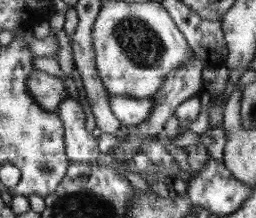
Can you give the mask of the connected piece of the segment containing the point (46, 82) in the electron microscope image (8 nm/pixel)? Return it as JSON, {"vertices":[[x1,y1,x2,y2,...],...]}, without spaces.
{"vertices":[[34,70,30,74,28,90,46,112,56,112,58,104,66,96,66,90,62,88,62,82,58,78,52,78,46,72,40,72,40,70]]}

